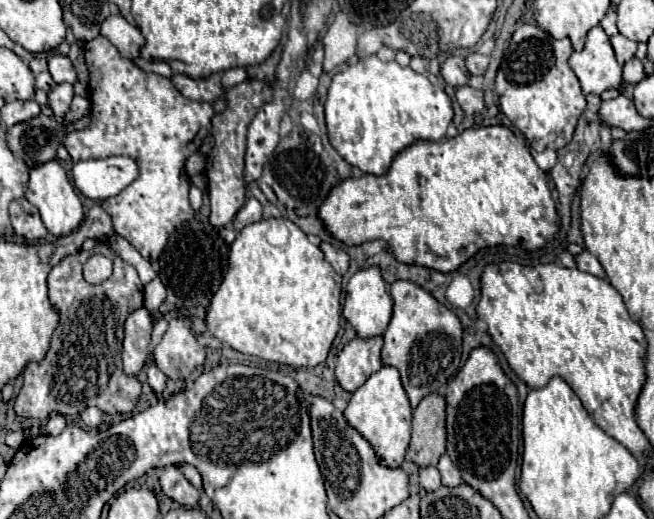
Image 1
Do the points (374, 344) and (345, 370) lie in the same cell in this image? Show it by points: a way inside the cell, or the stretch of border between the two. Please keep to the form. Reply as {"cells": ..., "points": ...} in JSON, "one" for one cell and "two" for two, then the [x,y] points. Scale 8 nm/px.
{"cells":"one","points":[[349,354]]}

